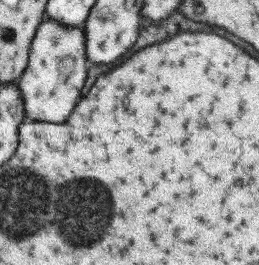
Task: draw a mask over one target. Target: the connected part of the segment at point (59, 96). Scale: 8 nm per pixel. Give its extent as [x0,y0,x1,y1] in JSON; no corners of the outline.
[16,18,89,124]

